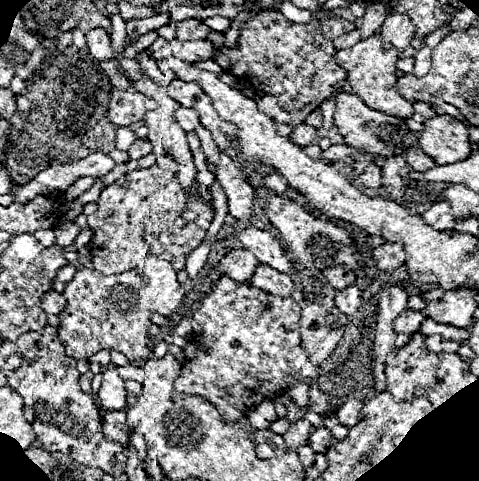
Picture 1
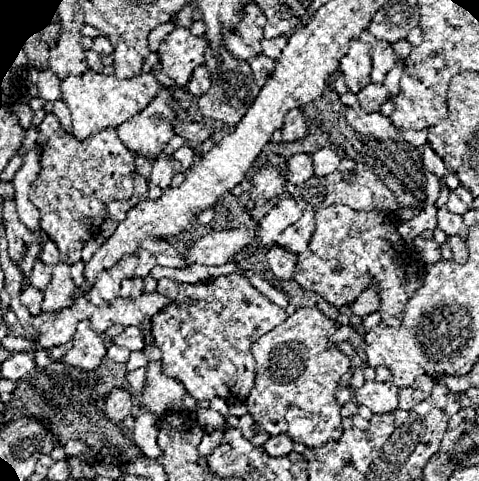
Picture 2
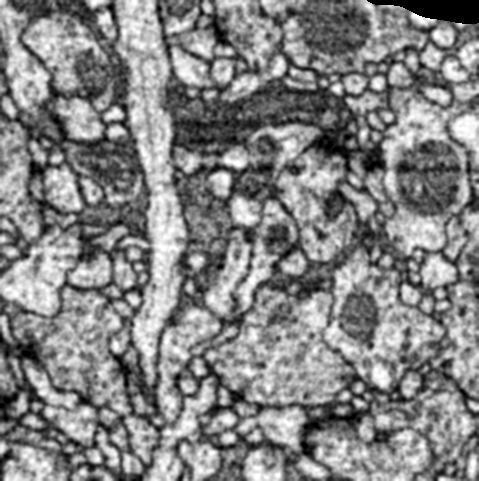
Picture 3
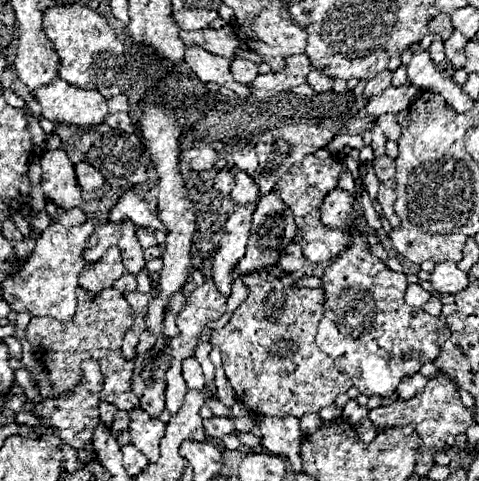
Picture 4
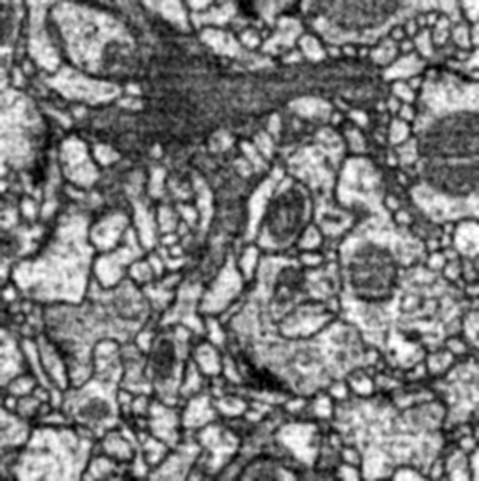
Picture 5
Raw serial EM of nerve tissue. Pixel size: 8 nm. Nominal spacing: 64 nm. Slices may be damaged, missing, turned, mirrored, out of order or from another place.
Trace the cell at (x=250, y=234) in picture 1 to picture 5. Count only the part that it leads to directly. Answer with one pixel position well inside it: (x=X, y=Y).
(x=246, y=146)

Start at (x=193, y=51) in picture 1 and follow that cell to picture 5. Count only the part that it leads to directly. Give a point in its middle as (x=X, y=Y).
(x=163, y=422)

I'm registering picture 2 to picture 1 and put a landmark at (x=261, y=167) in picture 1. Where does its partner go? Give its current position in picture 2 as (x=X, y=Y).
(x=191, y=224)

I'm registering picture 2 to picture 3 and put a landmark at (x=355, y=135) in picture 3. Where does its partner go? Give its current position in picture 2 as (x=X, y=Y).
(x=418, y=242)

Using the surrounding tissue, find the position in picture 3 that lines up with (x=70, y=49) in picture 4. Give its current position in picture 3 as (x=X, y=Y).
(x=55, y=62)

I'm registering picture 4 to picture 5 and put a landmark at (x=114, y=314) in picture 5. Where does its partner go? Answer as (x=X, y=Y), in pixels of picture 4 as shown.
(x=100, y=330)

